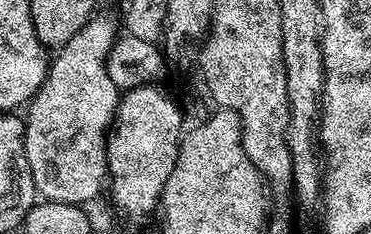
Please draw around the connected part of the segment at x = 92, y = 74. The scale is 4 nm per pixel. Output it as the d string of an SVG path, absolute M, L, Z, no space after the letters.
M100 16L90 18L82 30L71 36L66 46L60 47L52 55L49 75L28 103L29 115L23 118L25 155L27 164L31 164L31 176L35 180L37 193L44 201L81 206L91 201L106 185L105 143L119 101L119 91L108 76L107 60L118 37L118 23L116 26L111 19Z

